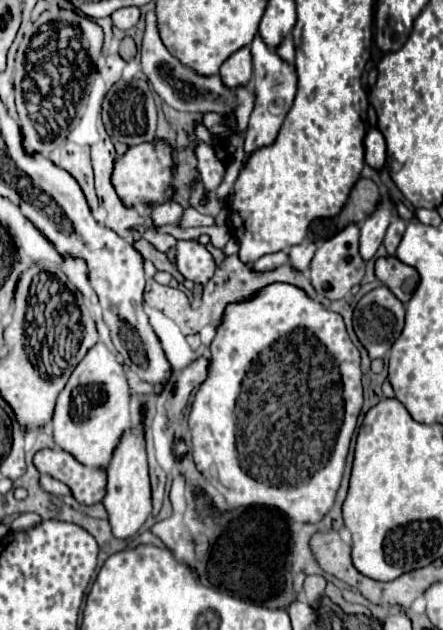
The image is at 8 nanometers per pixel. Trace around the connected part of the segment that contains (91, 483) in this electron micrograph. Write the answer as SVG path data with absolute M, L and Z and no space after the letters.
M42 449L34 457L40 473L48 473L72 489L72 495L82 505L92 505L104 499L106 471L88 469L80 465L70 453L62 449Z

